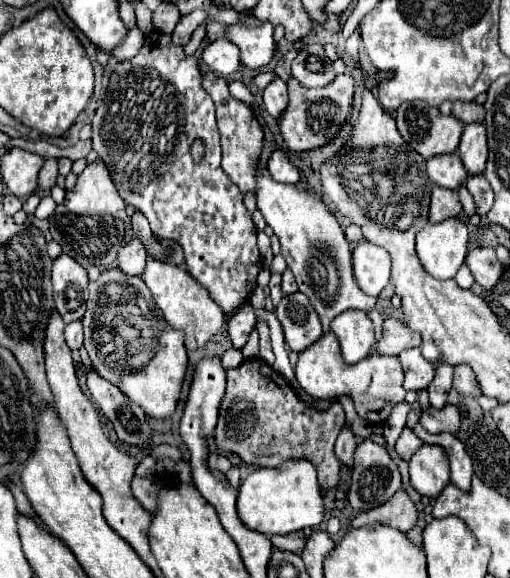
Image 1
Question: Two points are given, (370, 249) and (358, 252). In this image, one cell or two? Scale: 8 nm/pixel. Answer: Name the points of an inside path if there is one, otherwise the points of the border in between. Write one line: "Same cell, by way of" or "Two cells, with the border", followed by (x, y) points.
Same cell, by way of (364, 250)

